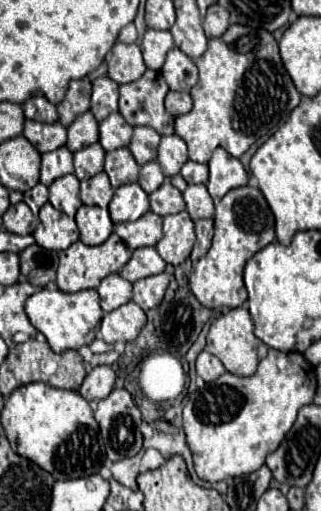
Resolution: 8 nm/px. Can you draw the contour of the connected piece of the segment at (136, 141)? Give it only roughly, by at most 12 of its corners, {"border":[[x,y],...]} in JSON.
{"border":[[135,127],[129,151],[139,165],[157,157],[159,133]]}

